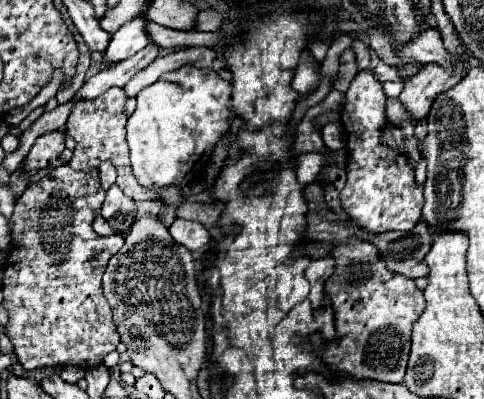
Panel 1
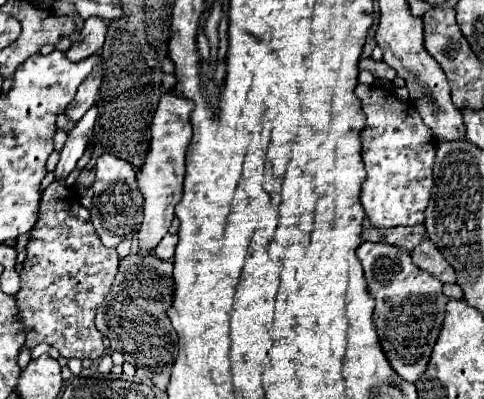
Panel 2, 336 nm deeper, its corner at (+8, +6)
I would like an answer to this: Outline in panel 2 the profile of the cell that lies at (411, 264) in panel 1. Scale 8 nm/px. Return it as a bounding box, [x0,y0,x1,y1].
[412,239,456,283]

